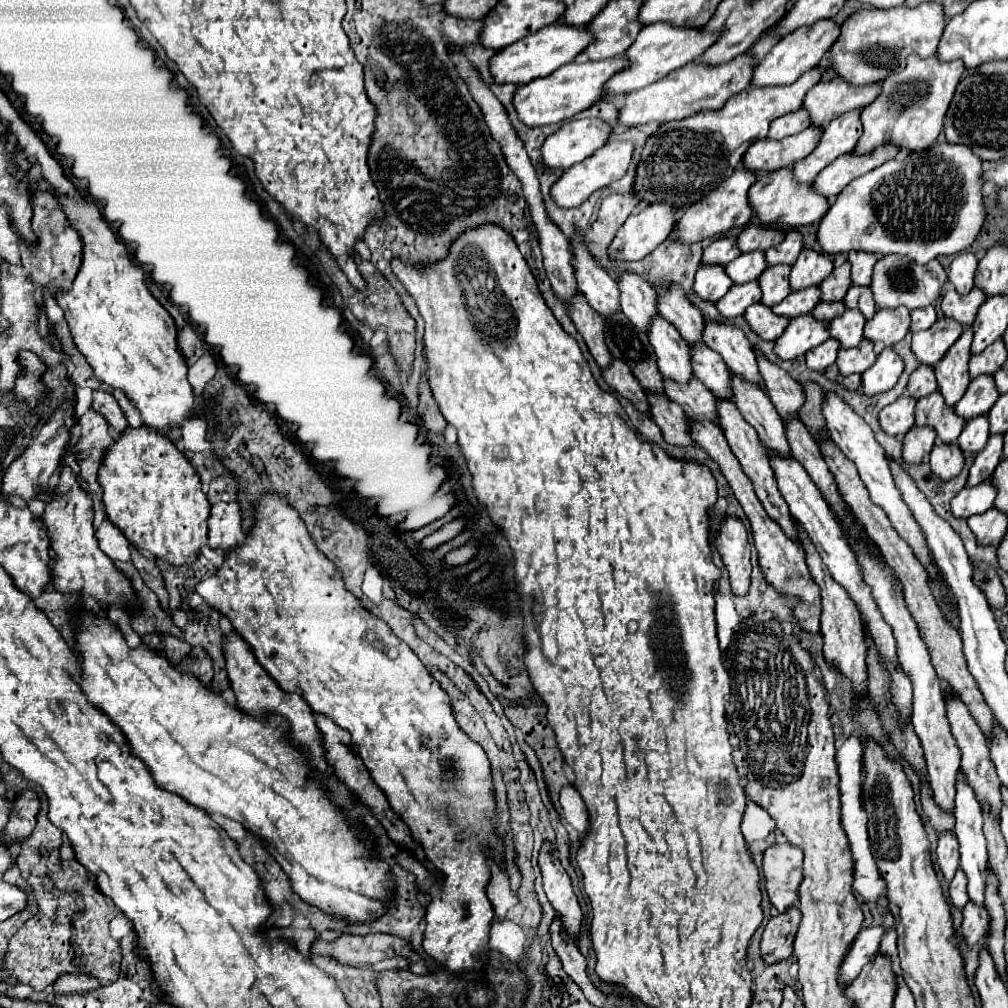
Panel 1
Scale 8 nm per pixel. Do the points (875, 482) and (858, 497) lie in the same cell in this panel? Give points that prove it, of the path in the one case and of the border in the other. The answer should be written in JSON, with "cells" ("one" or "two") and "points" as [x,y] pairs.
{"cells":"two","points":[[836,445],[856,466],[858,475],[862,478],[870,494],[870,499],[886,512],[888,519],[892,522],[894,529],[896,529],[899,535]]}

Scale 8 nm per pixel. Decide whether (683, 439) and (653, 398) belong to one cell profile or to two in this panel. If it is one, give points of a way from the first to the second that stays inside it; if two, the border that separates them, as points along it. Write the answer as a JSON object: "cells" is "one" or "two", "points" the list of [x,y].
{"cells":"one","points":[[678,429],[672,419]]}

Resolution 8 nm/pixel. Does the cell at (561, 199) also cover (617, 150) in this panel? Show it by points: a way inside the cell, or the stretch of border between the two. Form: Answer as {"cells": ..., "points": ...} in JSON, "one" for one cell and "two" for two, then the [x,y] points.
{"cells":"one","points":[[561,192]]}

